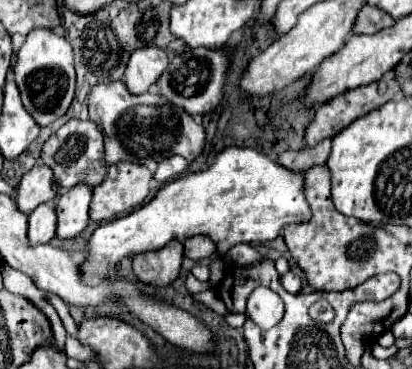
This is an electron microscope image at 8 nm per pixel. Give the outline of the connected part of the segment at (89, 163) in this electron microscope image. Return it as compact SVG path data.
M69 119L43 145L41 159L43 159L43 163L47 163L53 169L55 181L63 189L73 187L75 183L87 183L89 187L97 187L105 179L105 171L107 171L105 169L105 159L103 159L103 133L89 119L85 119L85 121Z

